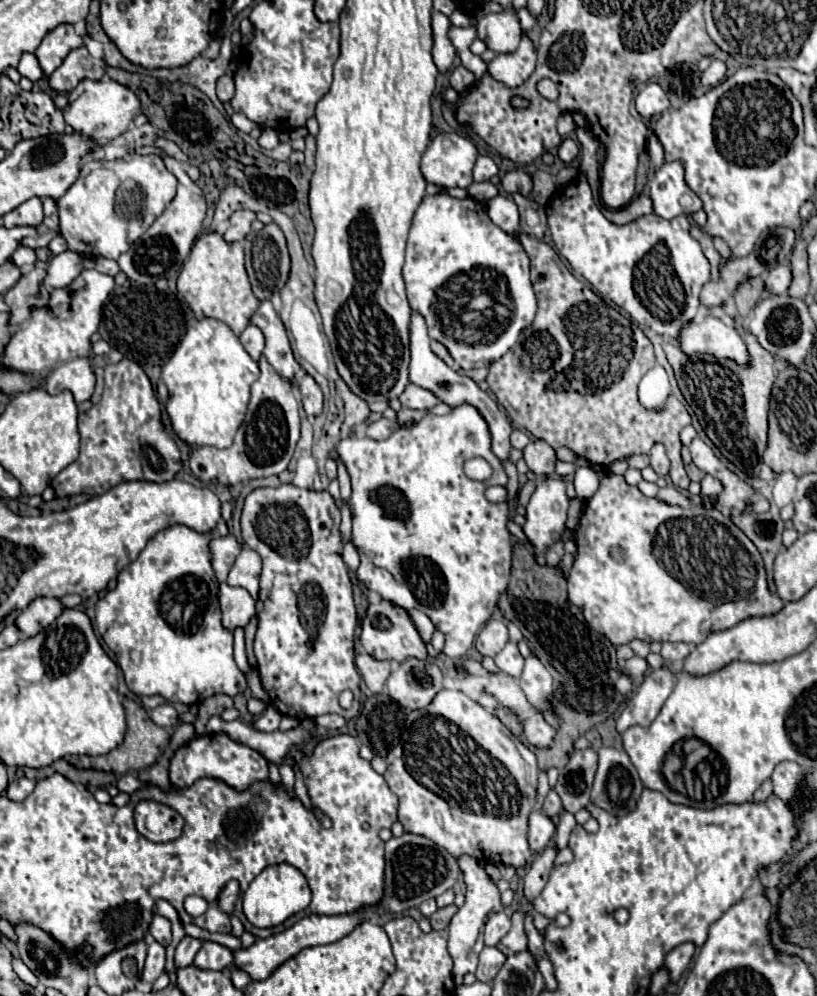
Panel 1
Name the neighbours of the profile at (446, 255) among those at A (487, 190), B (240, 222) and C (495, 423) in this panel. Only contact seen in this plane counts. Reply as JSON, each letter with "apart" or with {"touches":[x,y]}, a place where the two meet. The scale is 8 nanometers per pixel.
{"A":{"touches":[475,200]},"B":"apart","C":{"touches":[425,321]}}

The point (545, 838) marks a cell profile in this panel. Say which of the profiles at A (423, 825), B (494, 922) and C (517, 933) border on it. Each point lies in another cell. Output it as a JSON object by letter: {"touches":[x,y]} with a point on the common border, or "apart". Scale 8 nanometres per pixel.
{"A":{"touches":[527,833]},"B":"apart","C":"apart"}

